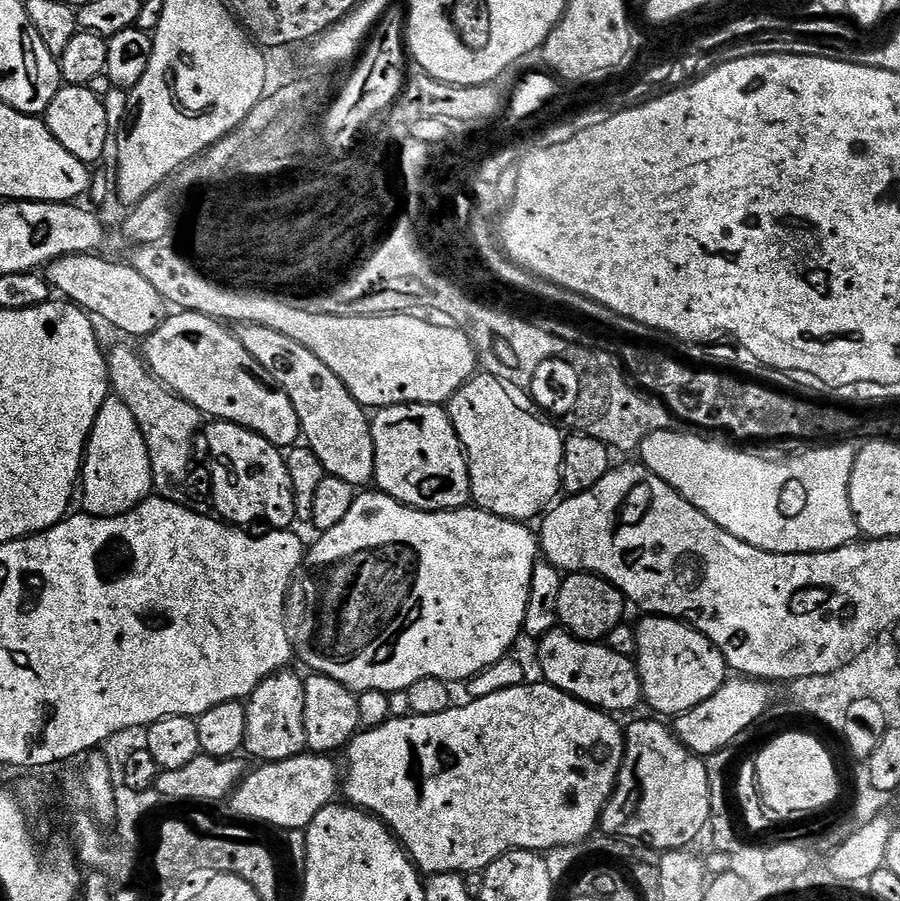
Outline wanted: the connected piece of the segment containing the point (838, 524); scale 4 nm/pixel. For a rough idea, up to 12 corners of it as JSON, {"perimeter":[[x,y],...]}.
{"perimeter":[[655,432],[639,459],[767,552],[857,539],[852,442],[767,460]]}

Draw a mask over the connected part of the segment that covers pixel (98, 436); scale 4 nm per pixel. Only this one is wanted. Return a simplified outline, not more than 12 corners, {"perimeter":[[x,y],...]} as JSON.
{"perimeter":[[114,394],[82,469],[83,511],[121,516],[148,499],[153,453]]}

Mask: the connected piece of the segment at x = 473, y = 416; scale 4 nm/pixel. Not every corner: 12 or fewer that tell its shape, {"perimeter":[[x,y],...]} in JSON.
{"perimeter":[[498,377],[446,411],[471,503],[532,522],[561,495],[565,437]]}

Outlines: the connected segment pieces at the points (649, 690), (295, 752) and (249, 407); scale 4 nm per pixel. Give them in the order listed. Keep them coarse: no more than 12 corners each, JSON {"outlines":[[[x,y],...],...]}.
{"outlines":[[[669,616],[635,625],[645,705],[694,710],[729,679],[724,655]],[[268,676],[246,701],[243,751],[282,762],[306,748],[304,681]],[[176,310],[143,341],[153,376],[281,450],[298,410],[239,335]]]}

